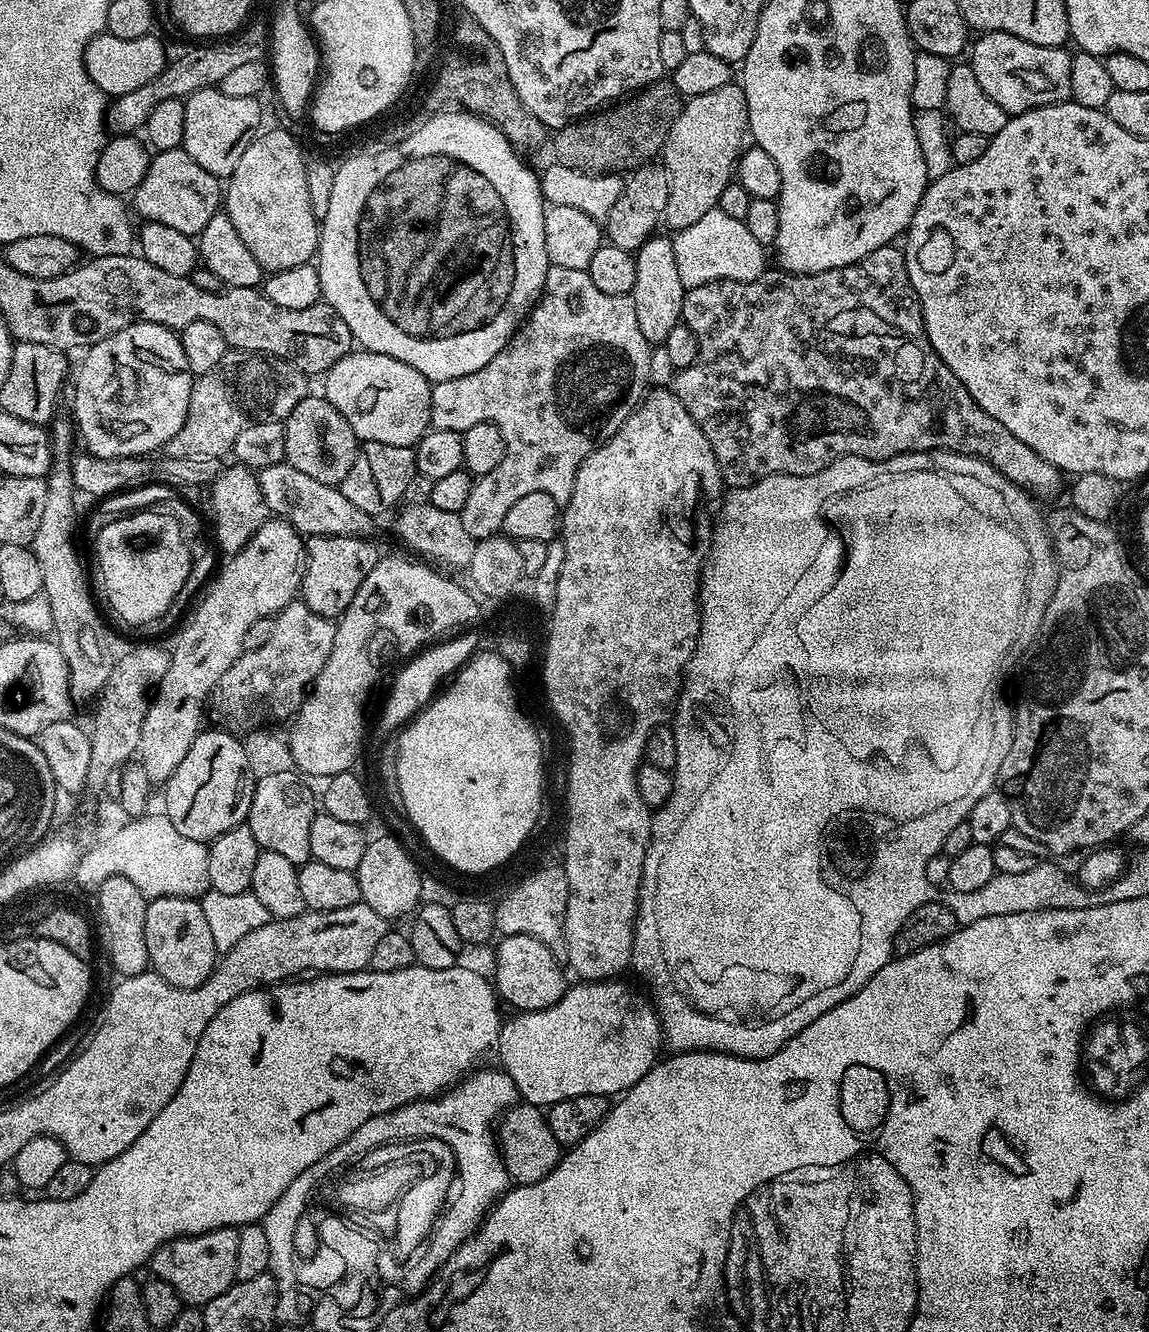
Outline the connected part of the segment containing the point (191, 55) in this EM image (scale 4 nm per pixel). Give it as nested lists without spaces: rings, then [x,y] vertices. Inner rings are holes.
[[[200,42],[197,48],[189,50],[185,56],[169,59],[164,65],[162,74],[146,86],[138,86],[138,90],[130,90],[130,94],[122,94],[115,97],[109,103],[106,113],[106,128],[109,133],[117,136],[136,134],[143,129],[144,123],[150,118],[150,114],[162,102],[167,100],[184,100],[190,94],[194,94],[203,88],[215,88],[238,66],[246,62],[254,62],[261,59],[262,53],[256,44],[228,44],[232,42]]]

